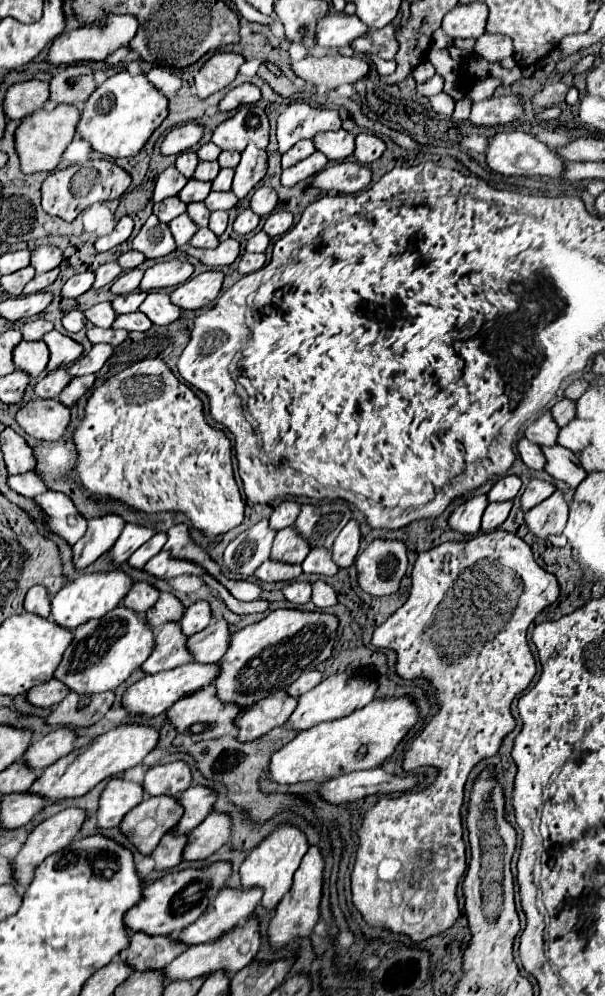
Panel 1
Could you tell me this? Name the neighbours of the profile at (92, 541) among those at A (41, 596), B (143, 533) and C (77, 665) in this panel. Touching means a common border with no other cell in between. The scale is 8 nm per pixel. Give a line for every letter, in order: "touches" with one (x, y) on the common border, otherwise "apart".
A: apart
B: touches (118, 537)
C: apart

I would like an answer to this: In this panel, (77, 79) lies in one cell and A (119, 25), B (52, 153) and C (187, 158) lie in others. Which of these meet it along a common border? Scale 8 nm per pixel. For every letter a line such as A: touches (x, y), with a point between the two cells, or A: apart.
A: touches (70, 65)
B: touches (69, 104)
C: apart

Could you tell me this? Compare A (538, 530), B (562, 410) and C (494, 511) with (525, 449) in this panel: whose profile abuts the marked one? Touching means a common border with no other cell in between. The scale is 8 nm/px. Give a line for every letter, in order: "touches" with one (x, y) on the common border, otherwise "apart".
A: apart
B: apart
C: apart

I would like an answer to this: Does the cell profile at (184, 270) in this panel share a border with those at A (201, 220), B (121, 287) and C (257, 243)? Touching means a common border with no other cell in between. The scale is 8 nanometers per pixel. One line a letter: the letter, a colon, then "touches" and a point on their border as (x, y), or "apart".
A: apart
B: touches (141, 280)
C: apart

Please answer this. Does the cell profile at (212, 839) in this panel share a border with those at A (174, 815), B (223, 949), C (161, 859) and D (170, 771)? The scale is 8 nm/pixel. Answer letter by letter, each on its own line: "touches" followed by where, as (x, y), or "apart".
A: apart
B: apart
C: touches (183, 848)
D: apart

